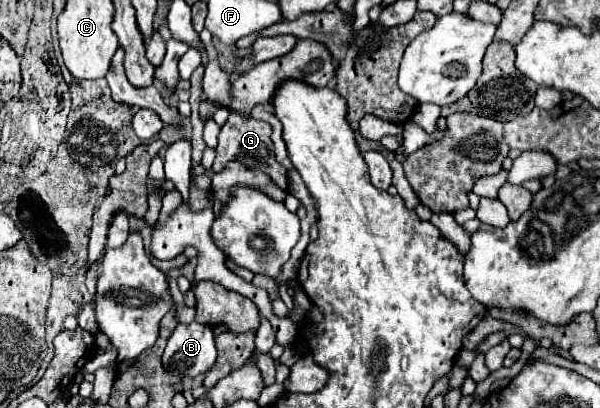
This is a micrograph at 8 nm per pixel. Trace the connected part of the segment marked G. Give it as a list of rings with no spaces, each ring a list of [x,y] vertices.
[[[235,112],[229,114],[229,118],[227,118],[227,122],[221,128],[221,134],[219,134],[219,146],[217,146],[217,158],[215,158],[215,164],[213,164],[213,172],[223,170],[233,160],[239,160],[247,168],[263,170],[279,188],[287,190],[287,170],[281,164],[277,164],[277,160],[275,160],[273,142],[271,142],[271,124],[269,122],[243,118]]]

